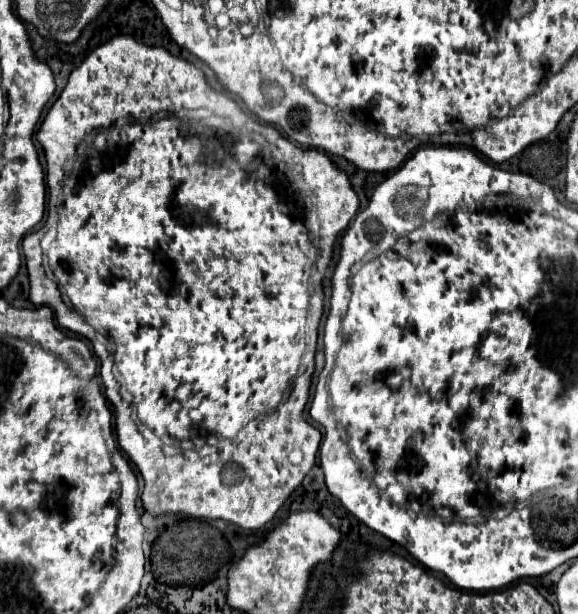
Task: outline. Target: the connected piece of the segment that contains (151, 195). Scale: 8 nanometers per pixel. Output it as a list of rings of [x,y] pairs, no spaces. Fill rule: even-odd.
[[[116,36],[116,38],[112,38],[110,42],[106,42],[106,44],[102,44],[102,46],[98,46],[70,76],[68,76],[68,84],[66,84],[66,88],[62,90],[62,94],[60,94],[60,98],[54,102],[54,106],[50,108],[50,112],[48,112],[48,116],[44,118],[44,122],[42,122],[42,126],[40,126],[40,130],[38,130],[38,142],[42,144],[42,148],[44,148],[44,154],[46,154],[46,186],[48,186],[48,192],[50,192],[50,214],[56,214],[56,200],[58,200],[58,194],[60,194],[60,190],[62,190],[62,180],[64,180],[64,170],[66,170],[66,160],[68,158],[72,158],[74,154],[76,154],[76,146],[78,146],[78,142],[82,142],[90,132],[92,132],[92,128],[100,128],[100,124],[114,124],[116,120],[120,120],[120,118],[128,118],[128,116],[132,116],[132,118],[140,118],[142,114],[144,114],[144,118],[150,118],[150,116],[154,116],[154,114],[158,114],[158,112],[178,112],[180,108],[184,108],[184,110],[196,110],[196,108],[208,108],[209,110],[209,120],[206,120],[206,124],[204,122],[196,122],[196,120],[188,120],[188,118],[176,118],[176,116],[170,116],[170,118],[164,118],[164,120],[158,120],[156,124],[152,124],[152,126],[144,126],[144,124],[130,124],[128,128],[118,128],[118,130],[112,130],[112,128],[108,128],[108,130],[100,130],[100,132],[94,132],[94,136],[92,136],[92,140],[86,144],[86,148],[88,148],[88,152],[86,152],[86,168],[84,170],[78,170],[78,198],[64,198],[64,202],[62,202],[62,206],[58,208],[58,214],[60,214],[60,222],[58,222],[58,236],[56,236],[56,240],[52,242],[52,244],[43,244],[43,236],[48,232],[48,226],[52,224],[52,222],[56,222],[54,218],[56,216],[50,216],[50,220],[40,228],[38,231],[33,231],[30,234],[26,235],[22,240],[22,249],[23,249],[23,258],[25,256],[26,266],[28,266],[28,276],[30,276],[30,300],[36,304],[36,306],[50,306],[52,310],[56,310],[58,312],[58,324],[64,328],[64,330],[70,330],[70,332],[74,332],[74,334],[80,334],[80,336],[84,336],[84,338],[88,338],[90,342],[92,342],[92,346],[94,346],[94,350],[96,350],[96,354],[98,354],[98,358],[100,358],[100,378],[102,378],[102,382],[104,382],[104,394],[106,394],[106,398],[108,398],[108,402],[110,404],[114,404],[112,408],[114,408],[114,422],[116,422],[116,434],[118,434],[118,444],[120,444],[120,448],[128,454],[128,458],[136,464],[136,468],[140,470],[140,474],[142,474],[142,478],[144,478],[144,492],[142,492],[142,504],[144,504],[144,508],[148,510],[148,512],[152,512],[154,516],[160,516],[160,514],[168,514],[168,512],[182,512],[182,514],[186,514],[186,516],[194,516],[194,518],[220,518],[220,520],[228,520],[228,522],[232,522],[232,524],[236,524],[236,526],[242,526],[243,529],[246,530],[258,530],[262,528],[266,524],[266,522],[270,522],[272,518],[274,518],[274,514],[276,514],[276,510],[284,504],[284,500],[290,496],[290,492],[294,490],[294,488],[298,488],[300,486],[300,482],[304,480],[304,476],[312,470],[312,466],[314,466],[314,460],[316,460],[316,450],[318,450],[318,446],[320,446],[320,432],[314,428],[314,426],[310,426],[306,420],[304,420],[304,408],[306,408],[306,402],[308,402],[308,388],[310,388],[310,376],[312,376],[312,372],[315,371],[315,353],[317,350],[317,337],[318,337],[318,328],[320,326],[321,321],[323,320],[322,316],[322,298],[324,298],[324,294],[322,294],[322,284],[320,282],[323,281],[326,276],[326,272],[333,260],[334,248],[336,245],[336,236],[340,236],[346,228],[348,228],[348,222],[354,218],[354,214],[358,212],[358,196],[356,196],[356,192],[352,190],[352,186],[350,186],[350,180],[348,180],[348,174],[346,172],[342,172],[342,170],[338,170],[332,162],[330,162],[330,158],[324,152],[317,150],[315,148],[306,148],[306,150],[302,150],[301,147],[292,144],[292,142],[288,142],[286,138],[284,138],[280,132],[276,128],[272,128],[272,126],[268,126],[268,124],[258,124],[256,120],[254,120],[249,112],[244,110],[237,101],[242,101],[240,96],[236,96],[236,94],[232,94],[232,92],[228,93],[226,91],[214,91],[208,84],[206,84],[206,78],[204,78],[204,72],[202,70],[198,70],[196,66],[192,66],[190,62],[186,62],[186,60],[182,60],[182,58],[176,58],[176,56],[172,56],[172,54],[168,54],[164,48],[152,48],[152,46],[144,46],[144,44],[140,44],[140,42],[136,42],[132,36]],[[45,269],[52,269],[54,272],[54,276],[56,276],[56,280],[58,280],[58,284],[64,288],[64,292],[66,292],[66,296],[70,298],[70,302],[72,302],[72,306],[74,306],[74,310],[78,312],[78,314],[82,314],[82,316],[78,316],[76,312],[72,312],[70,310],[70,306],[66,306],[64,304],[64,300],[62,300],[62,296],[60,296],[60,290],[58,290],[58,285],[56,282],[52,281],[50,277],[46,275]],[[96,330],[100,332],[100,334],[104,334],[106,336],[106,340],[108,340],[108,350],[114,354],[114,374],[112,374],[112,368],[110,368],[110,356],[108,356],[108,352],[106,352],[106,348],[104,346],[100,346],[98,342],[96,342]]]

